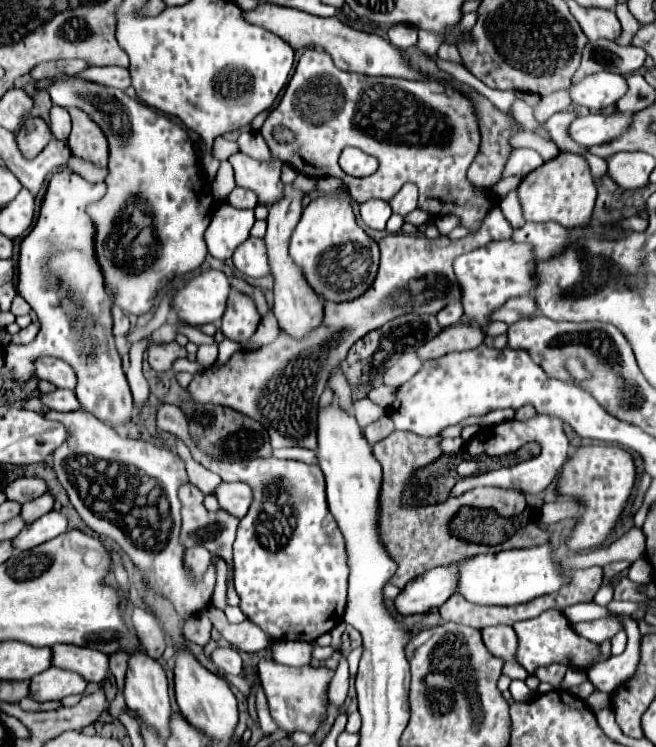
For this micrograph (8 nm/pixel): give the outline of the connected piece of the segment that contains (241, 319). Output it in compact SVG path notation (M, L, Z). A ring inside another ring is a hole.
M233 290L227 300L227 310L223 316L223 326L221 326L223 336L233 342L245 342L255 334L257 324L259 324L259 314L251 296Z

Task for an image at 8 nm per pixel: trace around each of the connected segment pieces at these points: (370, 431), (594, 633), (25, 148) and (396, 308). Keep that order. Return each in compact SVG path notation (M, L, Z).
M383 416L381 420L377 420L377 422L369 424L367 428L363 428L365 438L367 438L369 444L375 444L375 442L387 438L393 430L395 430L395 424L393 424L393 420L389 416Z
M605 616L591 622L579 622L573 626L573 630L595 644L601 644L605 640L611 640L619 630L623 630L623 622L619 616Z
M33 116L25 120L25 124L17 134L19 148L27 158L35 158L49 144L51 138L53 134L49 130L49 124L43 118L33 118Z
M500 208L485 218L475 234L459 240L449 240L447 236L429 240L425 236L389 234L379 240L381 268L369 292L347 304L327 302L321 328L311 332L303 342L281 332L273 344L263 346L257 352L237 352L223 368L211 374L203 372L193 376L187 390L197 402L229 406L259 420L269 430L273 448L303 446L317 450L319 396L325 390L329 372L341 364L347 350L361 336L401 314L437 314L447 304L461 302L461 284L453 272L449 256L459 256L493 240L509 240L512 234L513 229Z

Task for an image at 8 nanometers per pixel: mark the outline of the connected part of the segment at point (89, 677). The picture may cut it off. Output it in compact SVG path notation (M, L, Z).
M55 644L53 646L53 666L67 668L81 674L87 682L101 684L109 674L109 656L85 646Z

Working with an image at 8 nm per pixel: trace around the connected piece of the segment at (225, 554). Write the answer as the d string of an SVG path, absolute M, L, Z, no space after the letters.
M183 486L179 490L179 498L183 502L183 508L181 508L181 514L183 514L183 526L181 526L181 542L189 548L189 546L195 546L197 542L201 546L205 546L213 556L219 556L227 562L227 578L231 576L233 572L233 558L231 558L231 550L233 550L233 542L235 542L235 536L237 536L237 526L239 526L239 518L235 516L229 516L229 512L223 512L223 508L219 508L217 512L209 512L203 508L203 504L199 502L199 490L197 488L189 488L189 486Z

